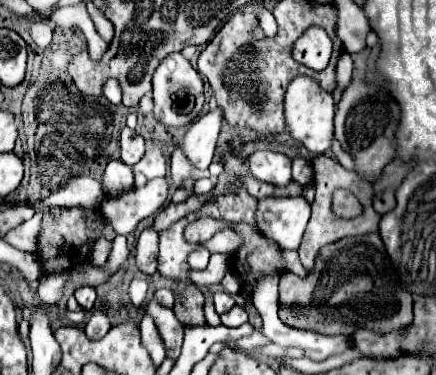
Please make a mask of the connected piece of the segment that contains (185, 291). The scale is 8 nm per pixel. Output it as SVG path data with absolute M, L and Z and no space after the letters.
M175 280L173 282L175 306L173 312L183 326L203 326L205 297L195 284Z

